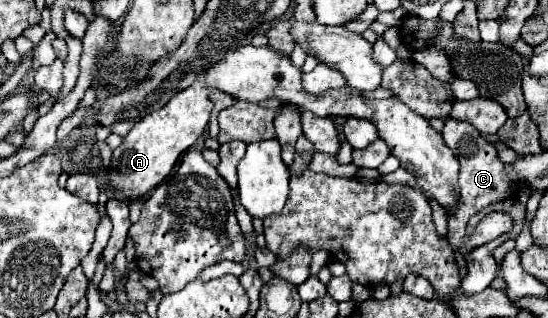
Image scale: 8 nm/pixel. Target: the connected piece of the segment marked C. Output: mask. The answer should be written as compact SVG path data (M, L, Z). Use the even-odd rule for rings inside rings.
M448 118L442 134L446 138L448 148L454 150L454 154L456 154L456 158L460 162L460 180L458 180L460 182L460 196L458 196L456 210L448 218L448 230L450 230L448 242L452 244L454 250L462 252L468 220L476 212L480 212L482 208L486 208L490 204L496 204L496 202L512 196L514 190L516 190L516 186L510 182L508 174L504 172L504 164L500 162L494 144L490 144L488 140L484 140L484 136L472 124Z

